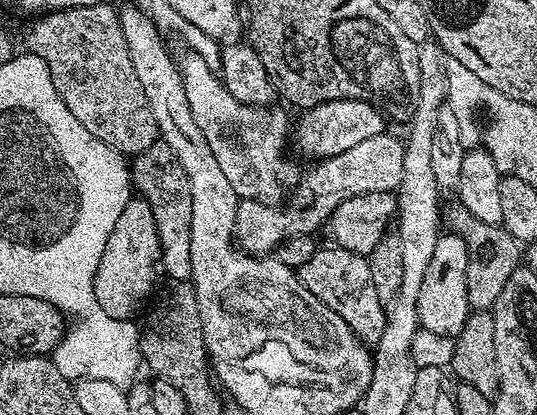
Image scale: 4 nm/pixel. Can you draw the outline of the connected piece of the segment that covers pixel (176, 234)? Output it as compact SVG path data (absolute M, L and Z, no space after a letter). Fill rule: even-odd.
M155 147L147 149L146 152L137 154L132 161L132 185L140 196L151 205L152 213L155 216L156 227L159 233L161 245L161 272L170 281L190 281L192 271L192 199L190 198L189 179L178 164L172 164L172 157L165 148Z

